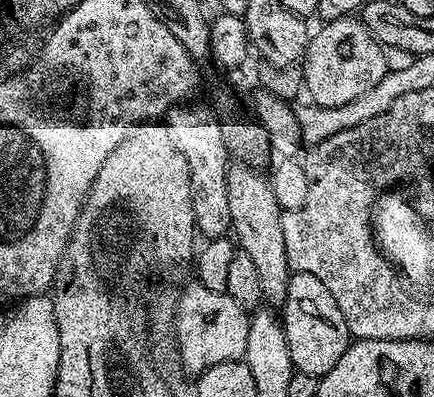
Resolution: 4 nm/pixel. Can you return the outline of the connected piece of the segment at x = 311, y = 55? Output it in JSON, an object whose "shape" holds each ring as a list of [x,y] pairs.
{"shape":[[[343,16],[341,20],[329,20],[324,28],[315,29],[309,39],[308,48],[302,57],[304,70],[304,87],[311,103],[333,108],[346,106],[346,102],[354,102],[366,90],[378,86],[388,73],[384,45],[380,44],[364,24],[363,19]]]}

